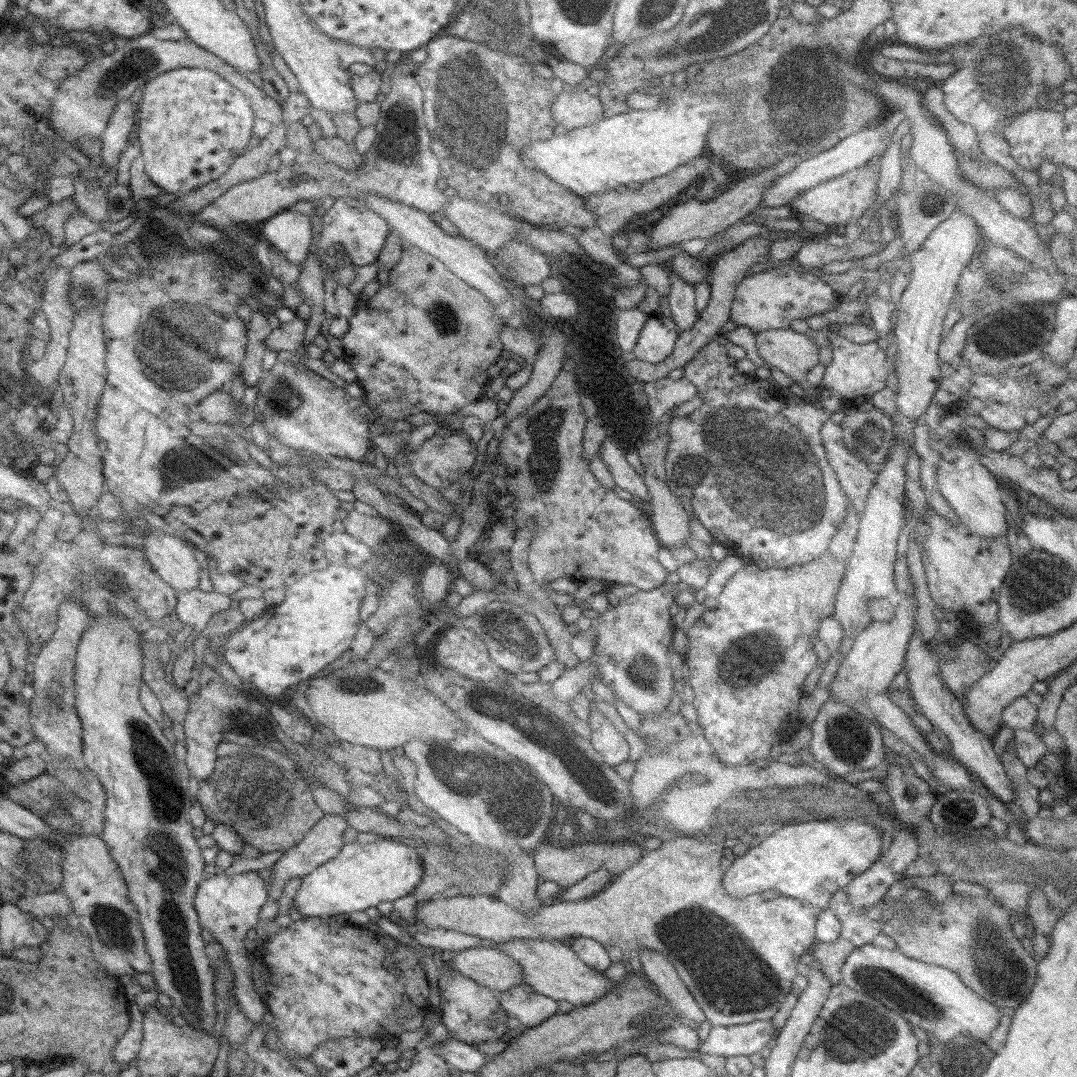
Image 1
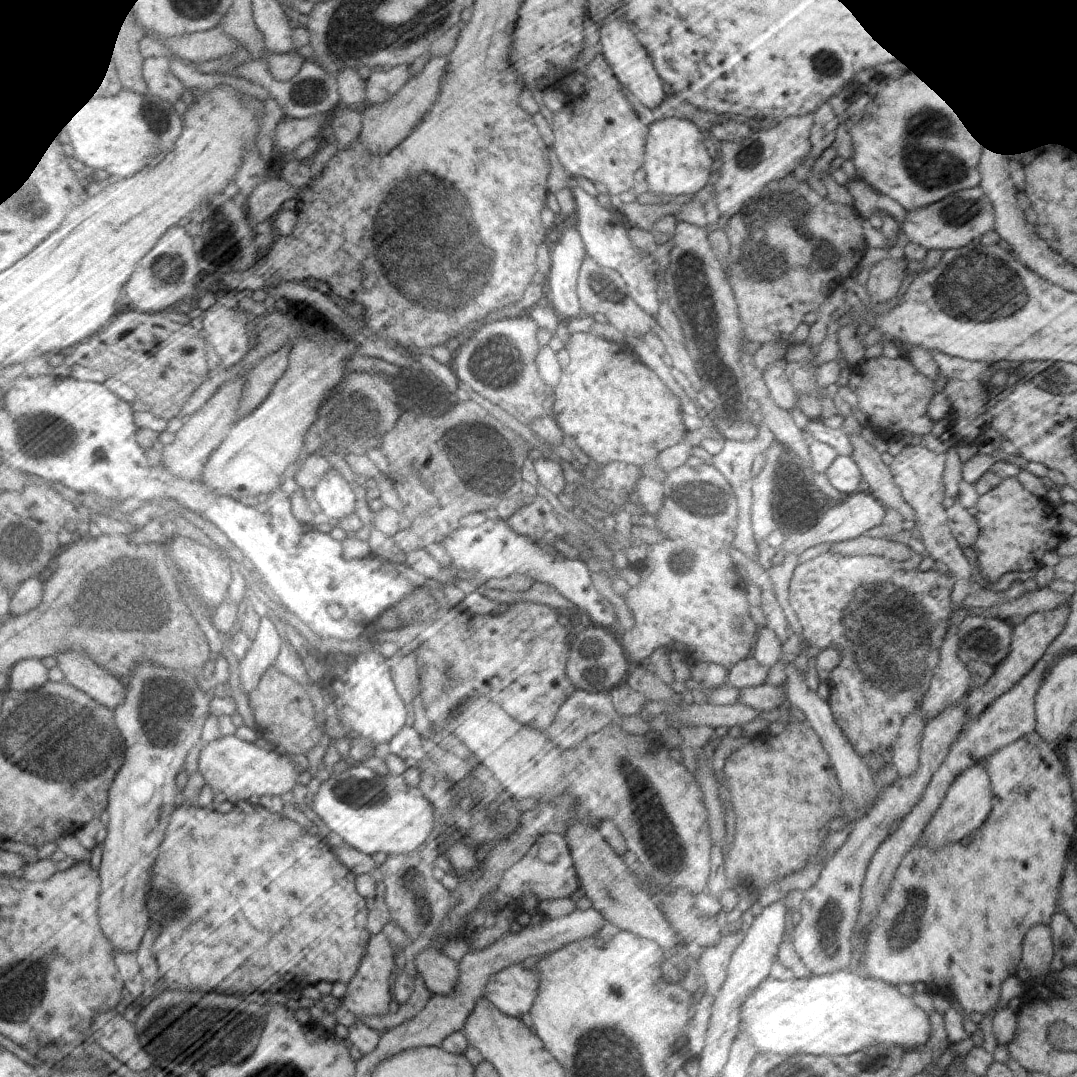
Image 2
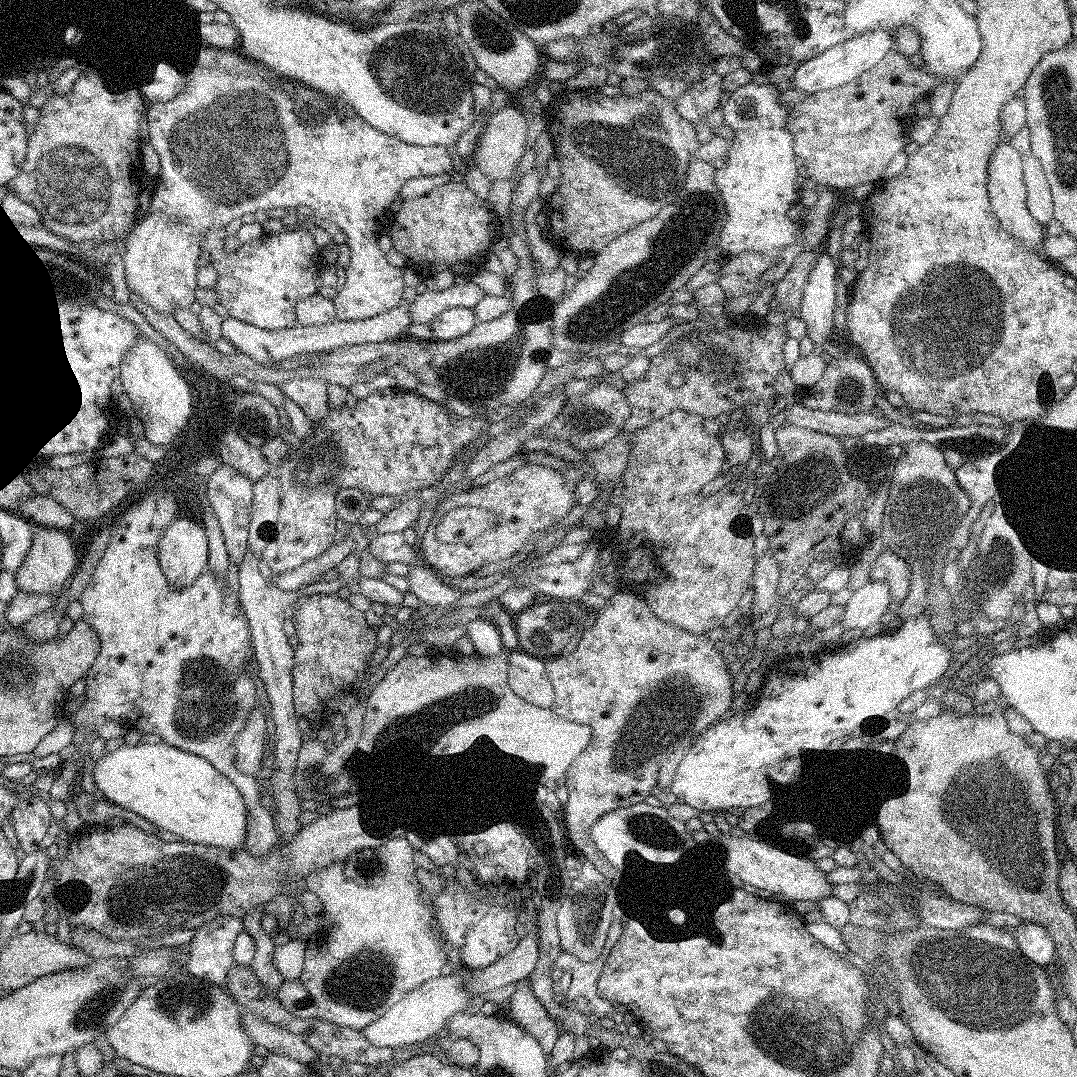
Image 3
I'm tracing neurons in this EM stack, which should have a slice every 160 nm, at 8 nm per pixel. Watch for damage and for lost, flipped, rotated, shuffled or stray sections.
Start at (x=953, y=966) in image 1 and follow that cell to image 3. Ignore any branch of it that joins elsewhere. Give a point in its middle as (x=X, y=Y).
(x=24, y=958)

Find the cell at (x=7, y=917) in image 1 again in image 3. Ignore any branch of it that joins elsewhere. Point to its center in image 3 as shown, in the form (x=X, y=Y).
(x=1034, y=943)

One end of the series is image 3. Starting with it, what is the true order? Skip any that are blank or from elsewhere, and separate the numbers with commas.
3, 2, 1

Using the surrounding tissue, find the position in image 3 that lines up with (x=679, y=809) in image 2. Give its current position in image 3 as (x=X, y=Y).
(x=407, y=704)

